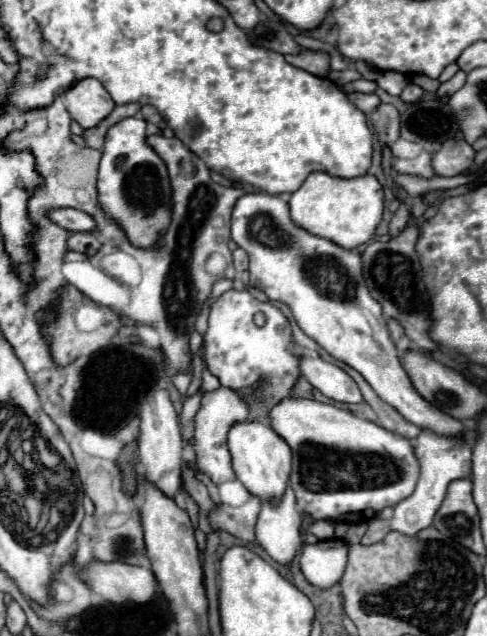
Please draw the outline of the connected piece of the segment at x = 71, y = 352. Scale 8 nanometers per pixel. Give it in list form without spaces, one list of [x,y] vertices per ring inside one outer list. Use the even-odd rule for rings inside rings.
[[[69,285],[69,287],[65,287],[65,291],[63,291],[63,295],[61,295],[61,305],[59,305],[57,315],[53,315],[53,313],[47,313],[47,315],[45,315],[43,333],[45,333],[47,341],[51,343],[51,353],[53,353],[53,359],[55,359],[57,365],[69,365],[69,363],[73,363],[77,357],[89,357],[89,355],[93,355],[95,351],[107,347],[107,345],[111,343],[111,339],[113,339],[113,337],[119,333],[119,329],[123,327],[121,317],[119,317],[119,315],[113,315],[113,319],[111,319],[109,323],[105,323],[101,329],[97,329],[97,331],[91,331],[91,333],[79,331],[79,329],[75,327],[73,317],[71,317],[71,307],[79,307],[79,305],[85,303],[85,301],[87,301],[87,299],[85,299],[75,287]]]

